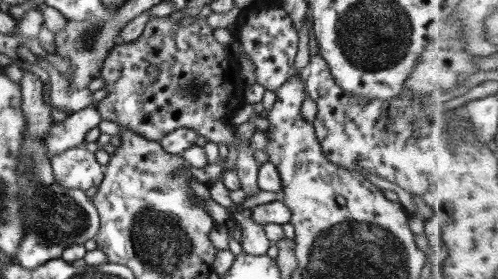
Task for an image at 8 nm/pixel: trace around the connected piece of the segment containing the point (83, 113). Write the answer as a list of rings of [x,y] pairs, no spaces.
[[[91,106],[68,115],[62,123],[52,123],[50,133],[44,137],[43,142],[48,148],[48,158],[52,160],[54,156],[84,143],[86,133],[89,133],[91,128],[99,127],[101,121],[96,108]]]

